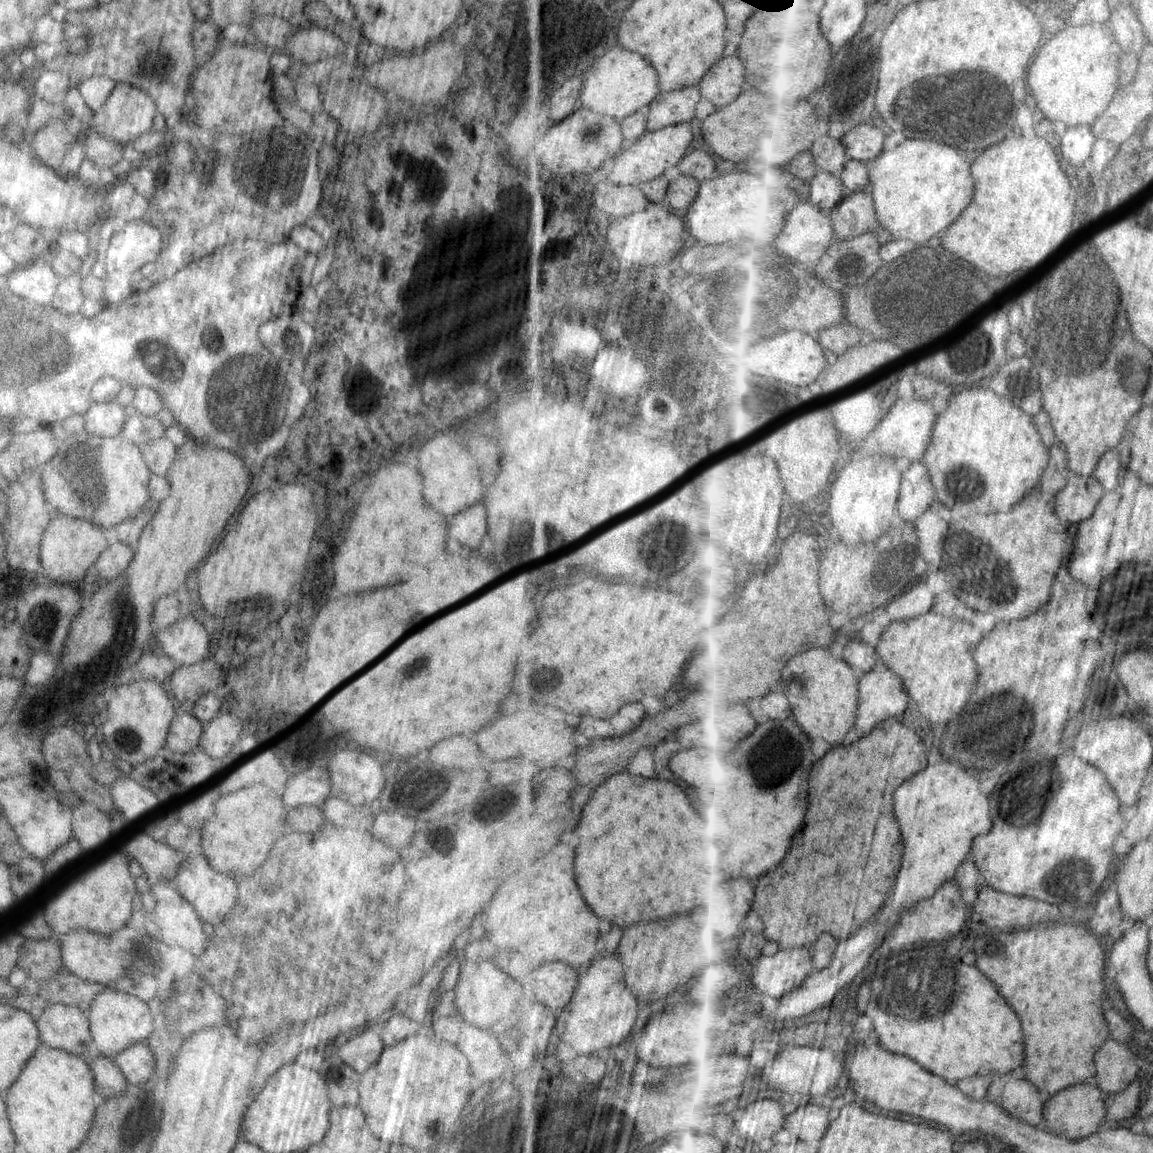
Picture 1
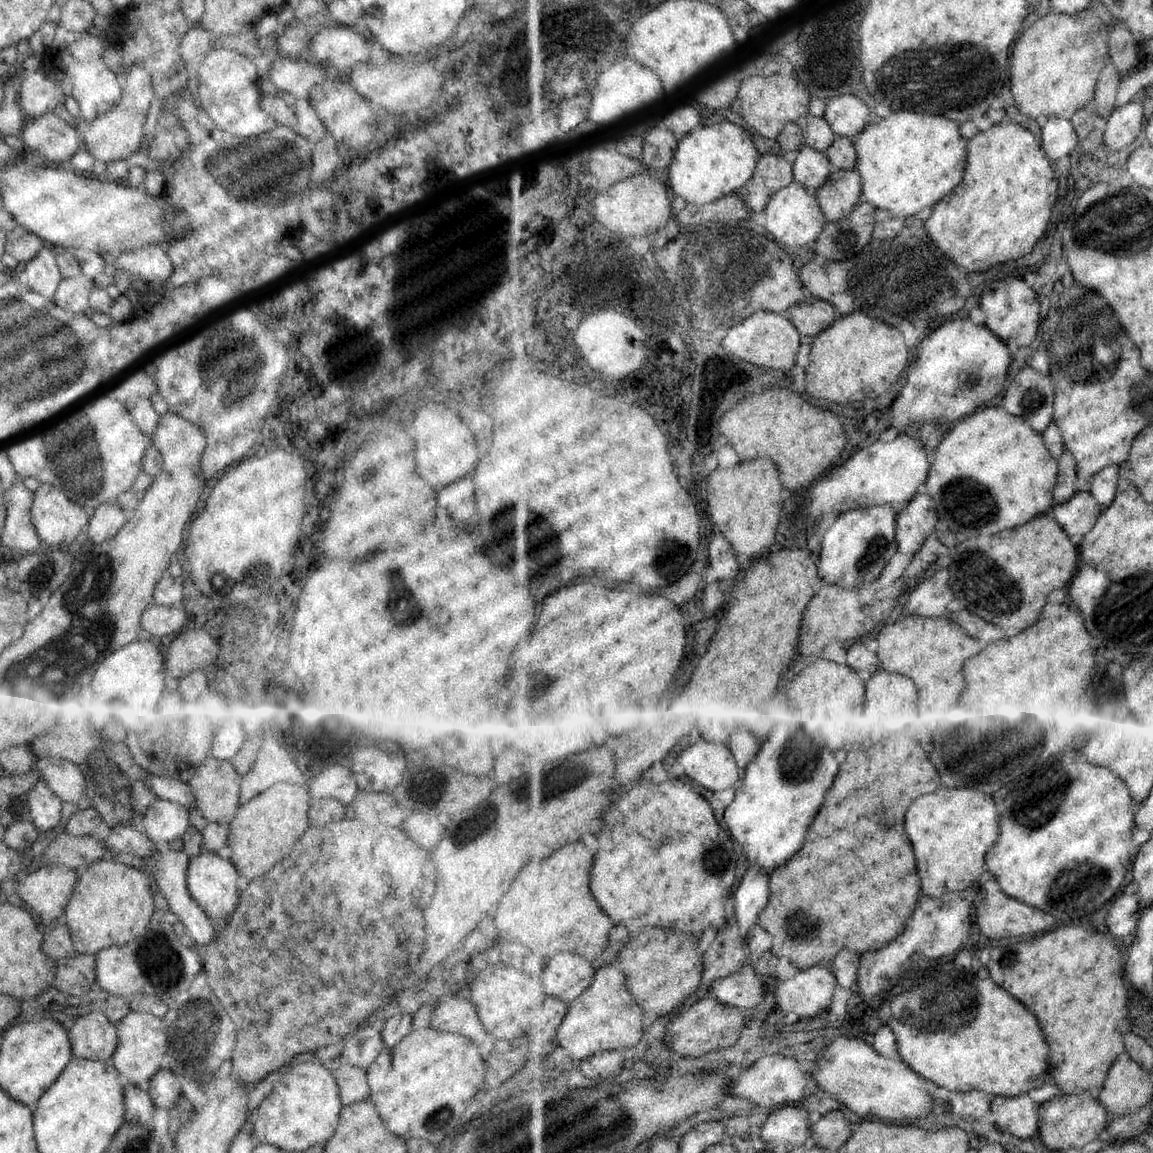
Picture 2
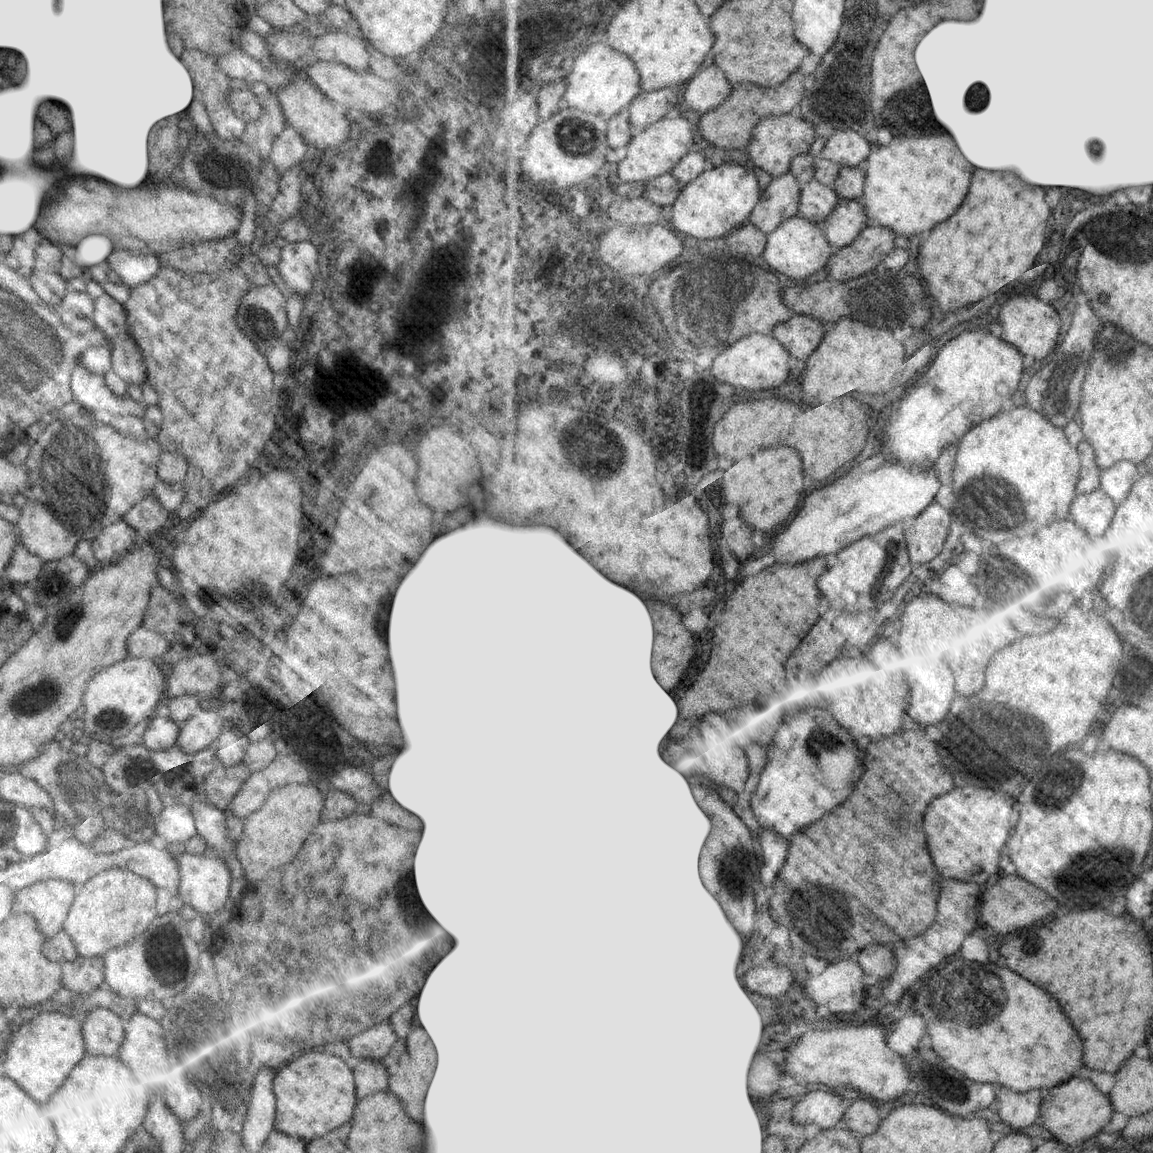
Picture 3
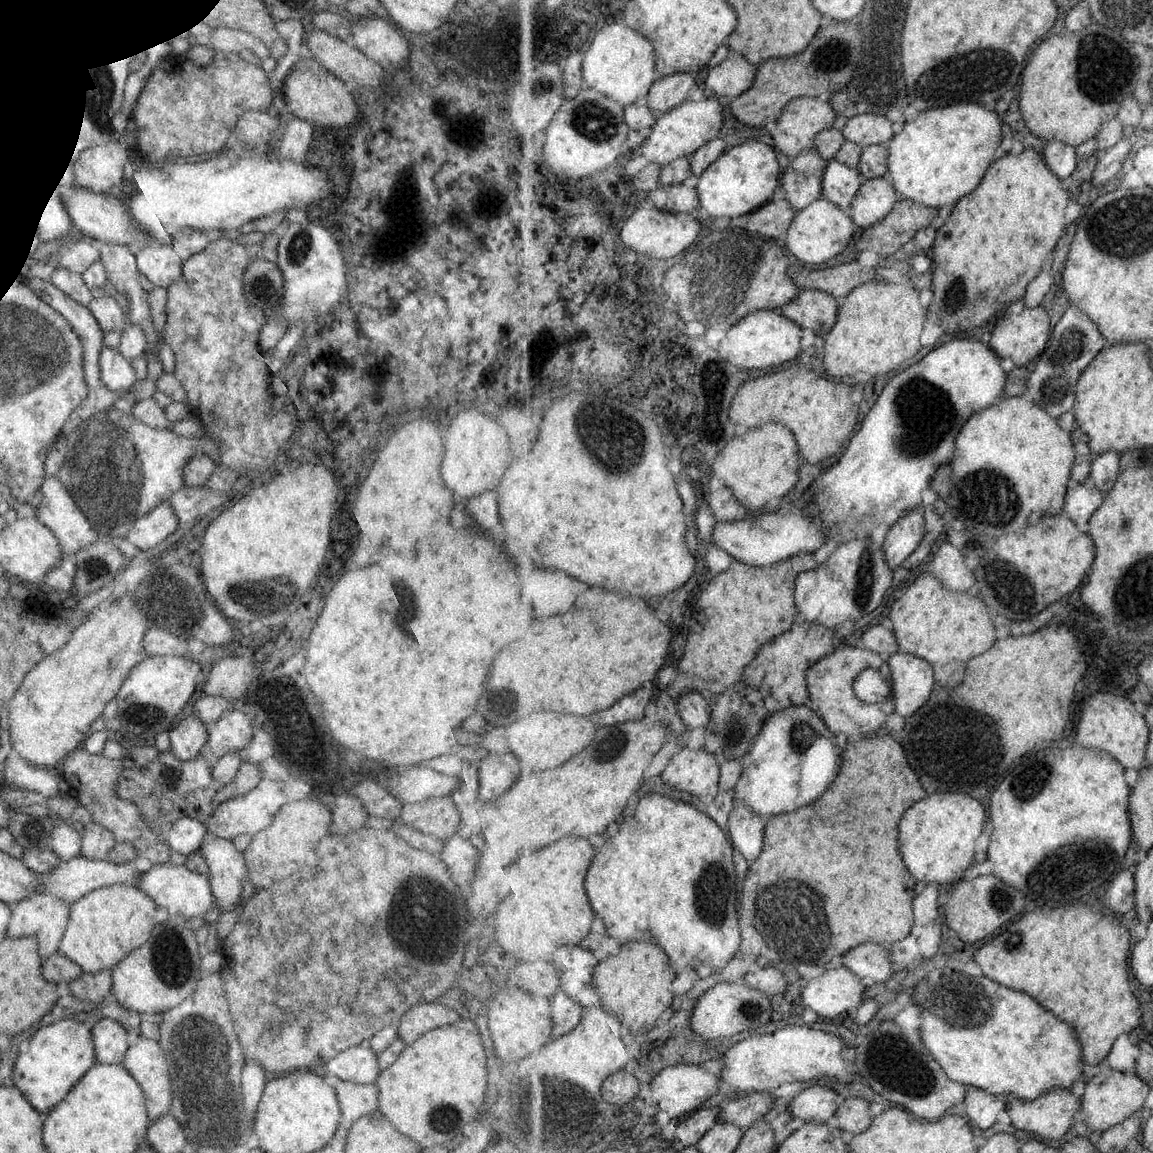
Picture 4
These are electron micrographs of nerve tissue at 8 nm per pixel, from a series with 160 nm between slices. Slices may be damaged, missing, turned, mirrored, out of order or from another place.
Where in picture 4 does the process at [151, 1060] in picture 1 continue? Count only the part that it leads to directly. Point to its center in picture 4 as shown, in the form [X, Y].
[164, 1136]

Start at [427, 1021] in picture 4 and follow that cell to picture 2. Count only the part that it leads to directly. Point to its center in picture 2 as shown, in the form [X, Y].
[457, 1017]

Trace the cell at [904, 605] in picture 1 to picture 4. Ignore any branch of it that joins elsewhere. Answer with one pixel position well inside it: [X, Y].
[949, 565]

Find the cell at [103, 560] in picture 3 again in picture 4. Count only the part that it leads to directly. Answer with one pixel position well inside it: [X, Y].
[152, 528]

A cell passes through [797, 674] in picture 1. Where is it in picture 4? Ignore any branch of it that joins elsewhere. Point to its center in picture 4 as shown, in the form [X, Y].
[833, 696]

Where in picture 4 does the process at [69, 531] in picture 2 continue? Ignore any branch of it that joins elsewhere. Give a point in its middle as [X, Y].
[57, 512]

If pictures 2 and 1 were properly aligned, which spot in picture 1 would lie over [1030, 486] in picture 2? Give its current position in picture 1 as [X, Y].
[1031, 469]

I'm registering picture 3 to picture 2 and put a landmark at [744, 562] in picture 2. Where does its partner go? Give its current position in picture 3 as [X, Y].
[761, 565]

